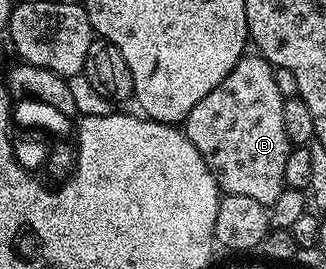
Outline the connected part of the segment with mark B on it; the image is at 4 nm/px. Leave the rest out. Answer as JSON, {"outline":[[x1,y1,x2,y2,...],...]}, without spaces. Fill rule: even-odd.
{"outline":[[260,54,242,55,235,69,191,109,183,124,185,136,199,149,199,157,211,169,218,188,227,195,251,197,267,208,286,188,283,165,287,165,291,150,287,129,283,129,286,98,281,95,273,72,273,64]]}

